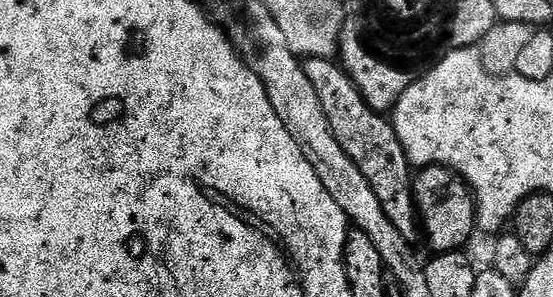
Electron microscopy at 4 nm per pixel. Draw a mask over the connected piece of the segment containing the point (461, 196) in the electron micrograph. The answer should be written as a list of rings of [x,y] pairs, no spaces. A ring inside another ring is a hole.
[[[432,164],[429,168],[419,169],[412,177],[412,200],[416,203],[416,214],[422,236],[428,239],[428,244],[433,253],[458,252],[467,249],[468,239],[472,231],[477,231],[476,222],[476,199],[472,196],[472,189],[460,176],[456,175],[451,168],[443,164]]]

